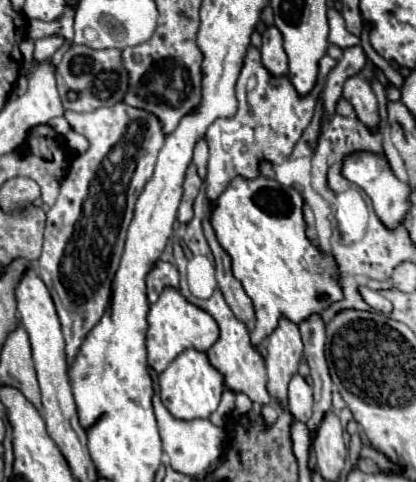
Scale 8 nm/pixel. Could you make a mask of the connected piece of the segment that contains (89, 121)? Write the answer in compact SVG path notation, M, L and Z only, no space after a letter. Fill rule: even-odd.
M124 102L102 106L88 114L66 112L66 120L72 130L88 138L90 148L72 160L60 196L46 212L48 220L38 276L56 304L70 364L82 338L102 318L102 310L110 302L110 284L124 250L134 202L154 172L156 156L164 144L164 132L162 122L154 114Z

